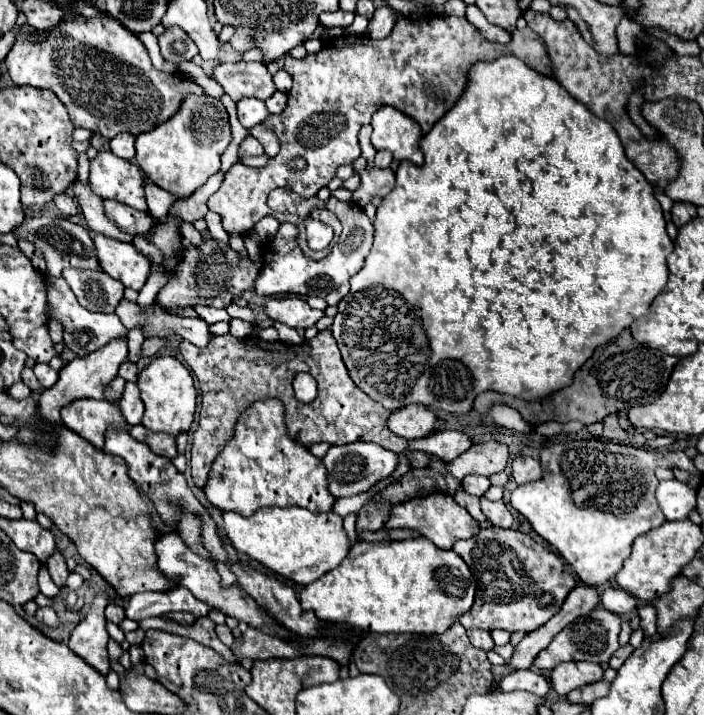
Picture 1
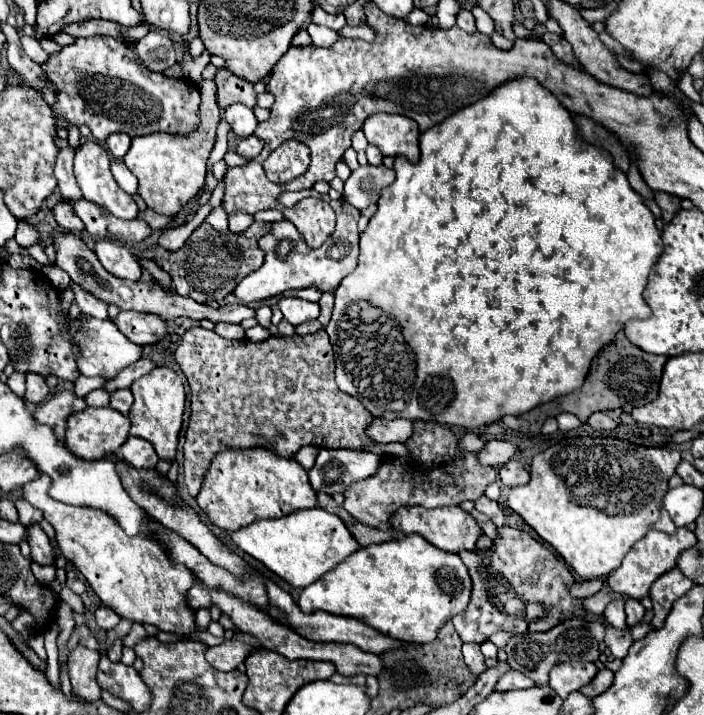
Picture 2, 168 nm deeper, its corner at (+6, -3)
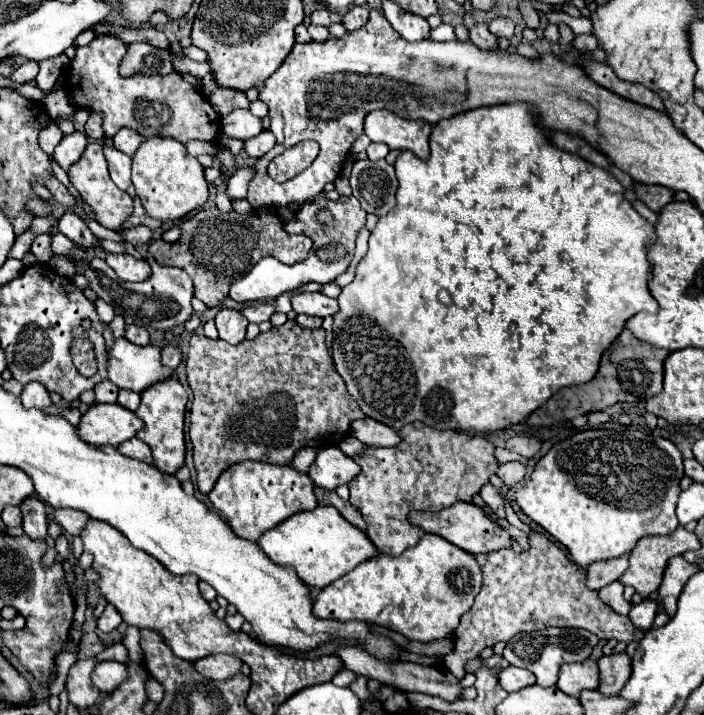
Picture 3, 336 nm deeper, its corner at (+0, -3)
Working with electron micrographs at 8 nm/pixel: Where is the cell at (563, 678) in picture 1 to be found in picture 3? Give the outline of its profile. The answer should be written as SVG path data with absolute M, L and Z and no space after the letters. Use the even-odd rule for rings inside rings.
M583 660L575 664L563 664L559 672L557 688L569 696L579 698L583 690L599 688L599 668L593 660Z

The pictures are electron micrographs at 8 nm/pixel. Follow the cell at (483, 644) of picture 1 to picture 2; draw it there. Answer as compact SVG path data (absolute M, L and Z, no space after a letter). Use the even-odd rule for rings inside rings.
M477 642L463 644L463 660L471 668L471 672L475 672L475 676L479 676L485 670L485 662L483 662L485 656L481 654L481 644Z

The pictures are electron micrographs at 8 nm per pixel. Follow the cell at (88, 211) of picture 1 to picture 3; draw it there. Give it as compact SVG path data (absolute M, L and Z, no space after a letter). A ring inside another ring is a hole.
M73 132L69 136L63 136L63 140L57 144L57 148L53 152L53 158L63 170L67 170L69 164L73 164L81 158L87 144L89 144L89 138L83 132Z

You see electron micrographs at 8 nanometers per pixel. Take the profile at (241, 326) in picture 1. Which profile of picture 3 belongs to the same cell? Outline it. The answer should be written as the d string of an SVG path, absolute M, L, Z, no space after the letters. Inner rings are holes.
M223 308L215 316L215 324L219 330L219 338L229 342L229 344L239 344L245 340L245 330L247 330L247 318L239 310Z

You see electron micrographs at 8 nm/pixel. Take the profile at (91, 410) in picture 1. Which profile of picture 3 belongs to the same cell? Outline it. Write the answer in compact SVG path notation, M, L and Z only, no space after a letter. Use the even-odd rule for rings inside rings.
M91 404L81 416L79 438L87 444L119 446L141 428L143 420L119 404Z

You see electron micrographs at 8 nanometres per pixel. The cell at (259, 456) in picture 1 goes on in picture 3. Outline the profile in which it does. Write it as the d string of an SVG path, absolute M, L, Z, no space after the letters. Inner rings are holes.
M253 460L227 468L219 476L213 492L209 492L207 496L213 508L229 522L233 532L239 538L251 542L257 542L263 532L281 524L289 516L303 510L313 510L317 506L317 500L313 496L313 480L307 474L297 472L293 466L259 464Z

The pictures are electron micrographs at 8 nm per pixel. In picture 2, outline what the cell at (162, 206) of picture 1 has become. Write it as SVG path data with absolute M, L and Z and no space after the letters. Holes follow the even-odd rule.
M113 160L113 162L111 162L111 172L113 172L117 184L119 184L125 192L137 194L137 186L139 186L139 184L137 184L137 178L135 178L135 174L125 166L123 160Z

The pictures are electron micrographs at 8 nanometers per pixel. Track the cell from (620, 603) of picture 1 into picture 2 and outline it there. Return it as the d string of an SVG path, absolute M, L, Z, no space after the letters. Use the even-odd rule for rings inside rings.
M629 598L629 600L625 602L625 612L627 612L627 624L629 624L629 626L635 626L635 624L641 622L641 618L643 618L643 614L645 614L645 608L643 608L641 602Z

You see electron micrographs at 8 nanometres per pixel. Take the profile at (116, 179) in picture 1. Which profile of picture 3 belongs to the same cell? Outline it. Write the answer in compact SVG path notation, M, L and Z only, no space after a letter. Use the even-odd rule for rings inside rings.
M91 142L91 144L85 148L83 156L81 156L75 164L69 166L67 176L69 176L71 184L75 186L75 190L81 194L81 198L89 204L91 212L95 214L95 220L97 220L103 228L119 230L119 226L131 216L131 212L133 212L133 200L131 200L131 196L129 196L127 192L119 190L119 188L111 182L109 170L107 170L107 160L105 160L105 156L103 156L103 152L101 152L101 144Z

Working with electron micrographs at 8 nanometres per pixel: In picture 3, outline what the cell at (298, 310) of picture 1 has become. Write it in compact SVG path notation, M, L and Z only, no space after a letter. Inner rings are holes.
M299 292L291 298L293 310L297 314L307 314L307 316L333 316L339 310L339 304L335 298L325 296L323 292Z

